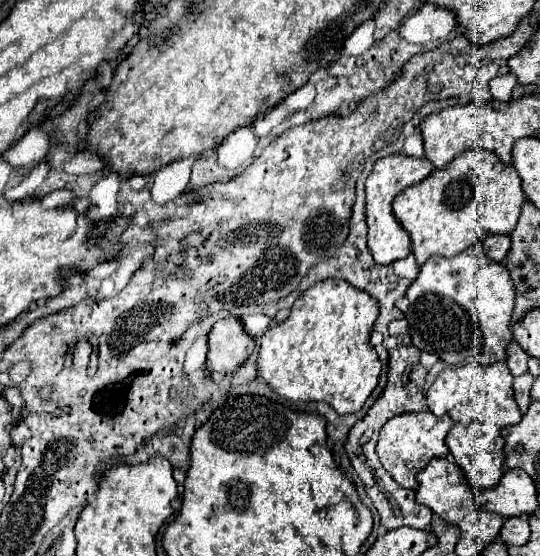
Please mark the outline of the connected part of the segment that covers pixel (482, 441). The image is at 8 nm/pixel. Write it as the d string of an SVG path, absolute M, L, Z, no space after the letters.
M504 361L482 367L478 363L466 363L462 367L446 367L426 393L428 407L434 415L448 413L454 419L454 427L446 435L446 445L464 471L468 483L476 489L488 489L498 485L504 475L504 437L502 429L522 419L512 391L512 375Z

